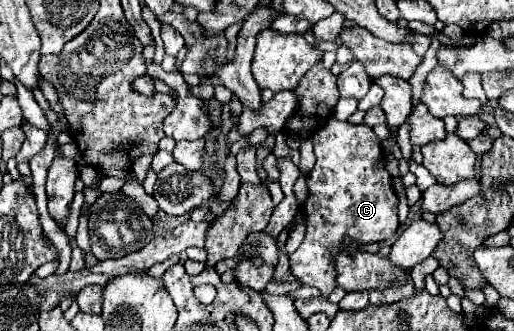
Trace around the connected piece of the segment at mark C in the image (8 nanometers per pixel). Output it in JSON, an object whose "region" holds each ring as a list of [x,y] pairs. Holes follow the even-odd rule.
{"region":[[[331,117],[313,135],[313,145],[317,163],[307,175],[309,195],[301,205],[305,217],[305,239],[291,255],[289,269],[301,285],[317,287],[327,299],[337,287],[335,255],[339,251],[353,255],[367,243],[379,243],[393,237],[399,229],[399,199],[393,191],[391,177],[385,171],[381,141],[371,127],[351,125]],[[345,237],[351,239],[351,245],[345,243]]]}

